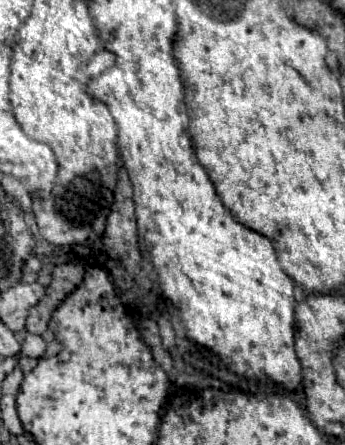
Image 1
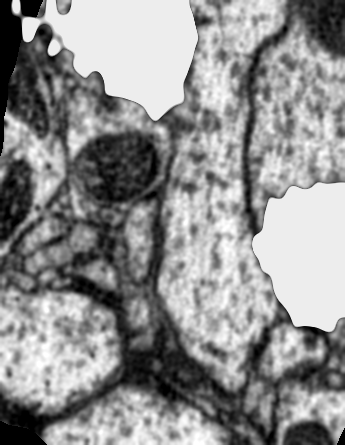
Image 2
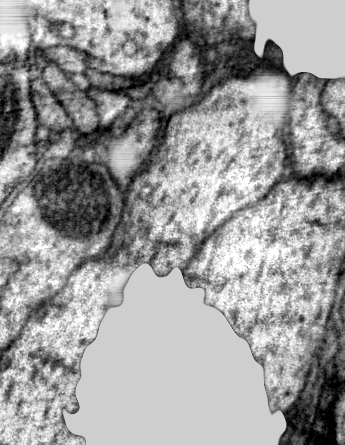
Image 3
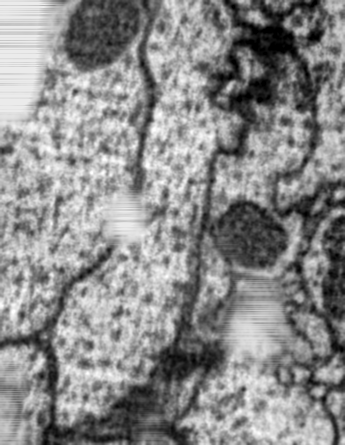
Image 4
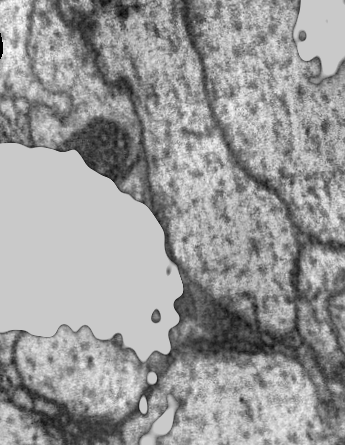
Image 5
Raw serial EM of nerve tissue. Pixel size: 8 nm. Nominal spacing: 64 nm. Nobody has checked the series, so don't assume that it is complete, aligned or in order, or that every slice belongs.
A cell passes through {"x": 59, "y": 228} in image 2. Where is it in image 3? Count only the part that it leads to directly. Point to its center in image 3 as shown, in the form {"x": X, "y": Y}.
{"x": 51, "y": 113}

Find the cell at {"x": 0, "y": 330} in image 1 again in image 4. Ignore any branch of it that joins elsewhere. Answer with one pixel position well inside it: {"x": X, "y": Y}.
{"x": 333, "y": 373}

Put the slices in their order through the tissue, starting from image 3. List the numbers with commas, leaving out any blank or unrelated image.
3, 2, 5, 4, 1

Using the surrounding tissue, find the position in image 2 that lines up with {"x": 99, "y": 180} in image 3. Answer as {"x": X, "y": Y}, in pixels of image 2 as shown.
{"x": 127, "y": 200}

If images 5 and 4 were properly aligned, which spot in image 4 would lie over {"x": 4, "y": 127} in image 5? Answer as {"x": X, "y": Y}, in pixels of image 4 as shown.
{"x": 342, "y": 208}

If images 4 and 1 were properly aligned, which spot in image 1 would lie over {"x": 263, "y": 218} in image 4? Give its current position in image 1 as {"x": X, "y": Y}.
{"x": 67, "y": 186}

